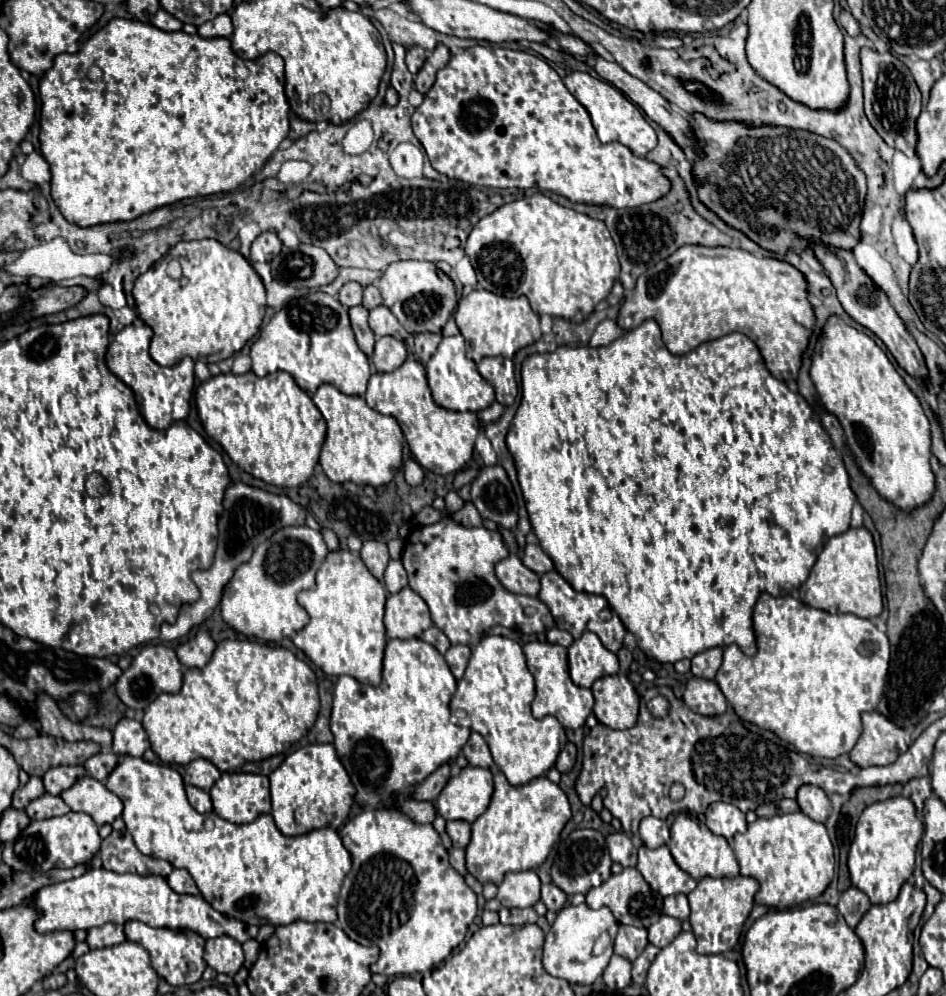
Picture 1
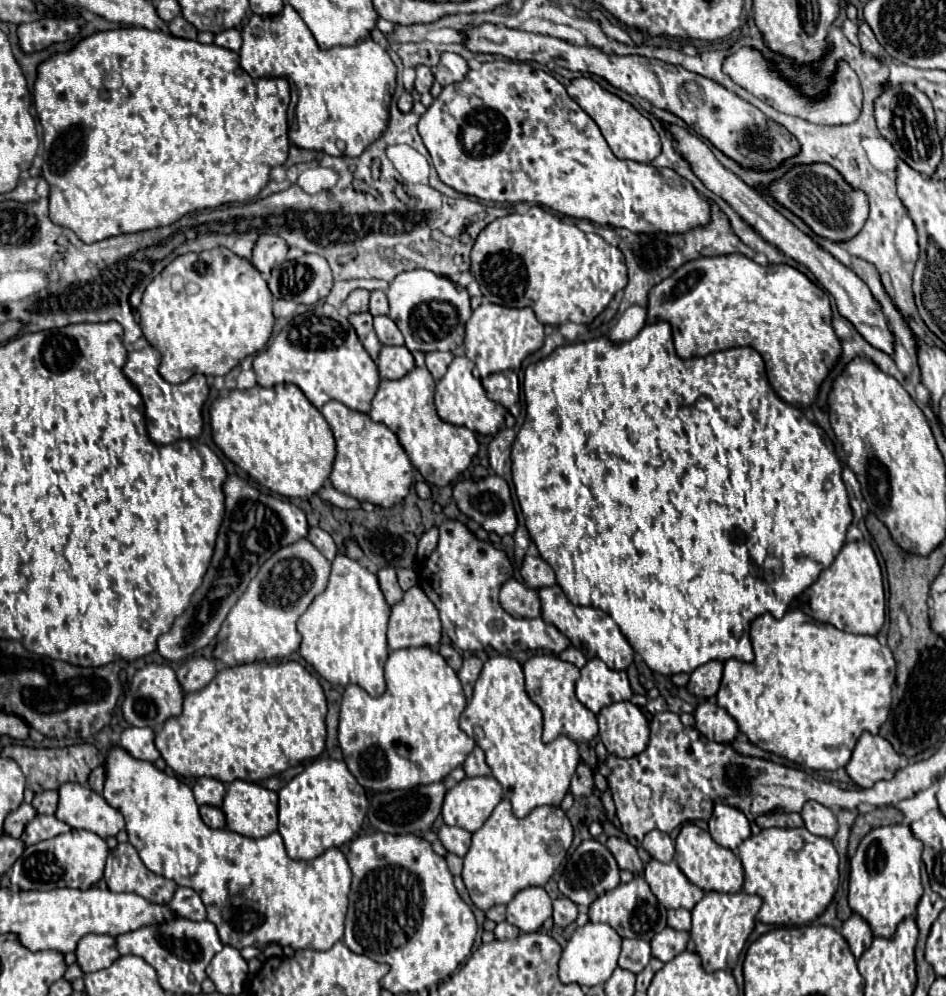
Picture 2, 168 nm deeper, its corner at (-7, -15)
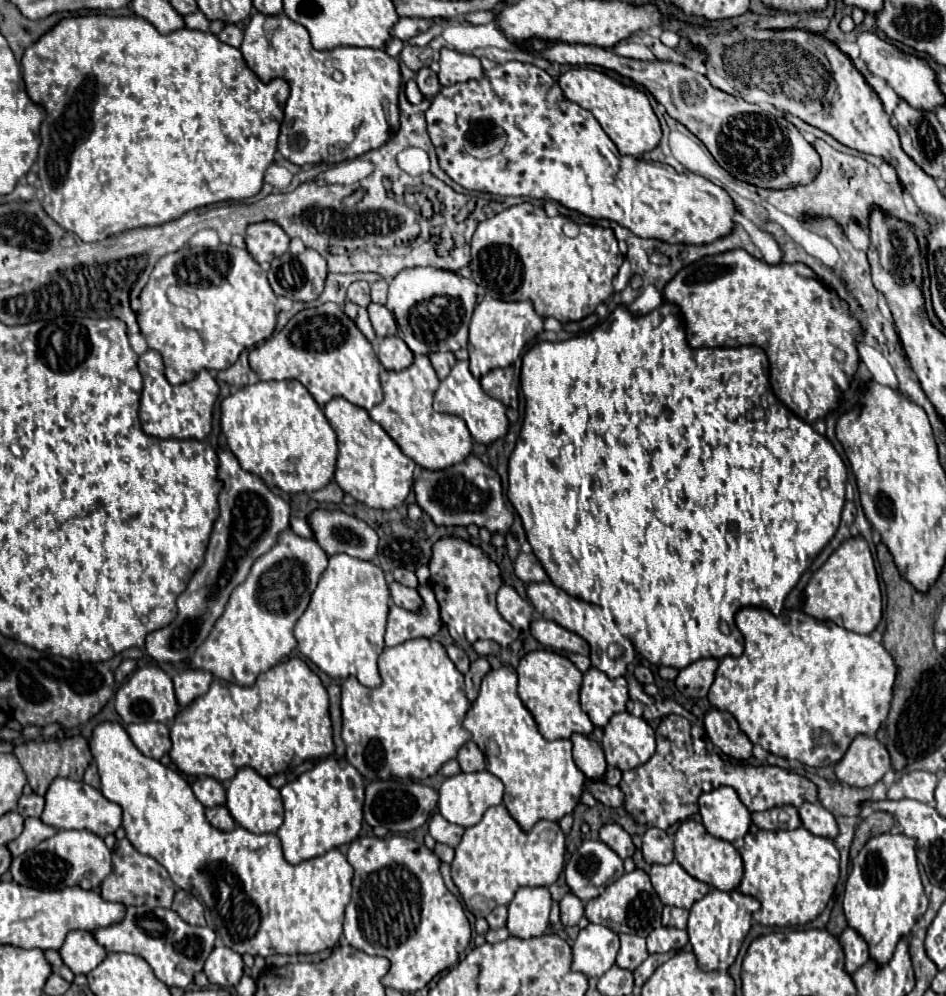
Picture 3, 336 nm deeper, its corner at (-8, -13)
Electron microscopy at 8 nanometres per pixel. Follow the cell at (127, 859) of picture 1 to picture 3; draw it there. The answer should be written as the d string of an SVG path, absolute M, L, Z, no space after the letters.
M122 839L114 847L114 871L102 881L102 897L106 901L118 901L124 905L148 905L148 907L170 907L176 885L162 865L152 857L140 855L128 839Z

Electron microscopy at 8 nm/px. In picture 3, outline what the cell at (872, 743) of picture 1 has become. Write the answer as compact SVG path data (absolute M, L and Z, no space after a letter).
M858 735L852 741L852 745L848 747L846 755L836 763L836 777L840 783L852 785L852 787L872 787L884 777L884 773L888 769L892 769L892 763L890 763L890 755L888 755L886 747L876 737Z

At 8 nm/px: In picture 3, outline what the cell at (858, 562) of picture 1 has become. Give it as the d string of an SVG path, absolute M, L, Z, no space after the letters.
M864 537L846 539L830 555L830 559L810 577L804 593L806 593L804 603L806 615L820 621L834 621L836 625L848 631L870 635L882 619L882 591L874 559Z

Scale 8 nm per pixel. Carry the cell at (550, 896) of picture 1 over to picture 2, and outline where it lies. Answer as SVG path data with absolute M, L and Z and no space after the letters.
M559 897L553 901L553 921L559 927L567 927L577 919L577 905L567 899L567 897Z

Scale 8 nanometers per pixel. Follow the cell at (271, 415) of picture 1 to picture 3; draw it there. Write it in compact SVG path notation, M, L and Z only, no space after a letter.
M258 381L238 389L220 405L220 427L240 465L286 493L318 491L334 477L336 433L300 381Z

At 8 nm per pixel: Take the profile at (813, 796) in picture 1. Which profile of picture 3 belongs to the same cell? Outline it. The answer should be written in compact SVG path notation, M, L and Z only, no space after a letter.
M806 801L798 811L800 811L802 825L812 835L828 837L828 839L834 839L838 835L838 823L836 823L834 815L828 809L824 809L820 803L808 803Z

